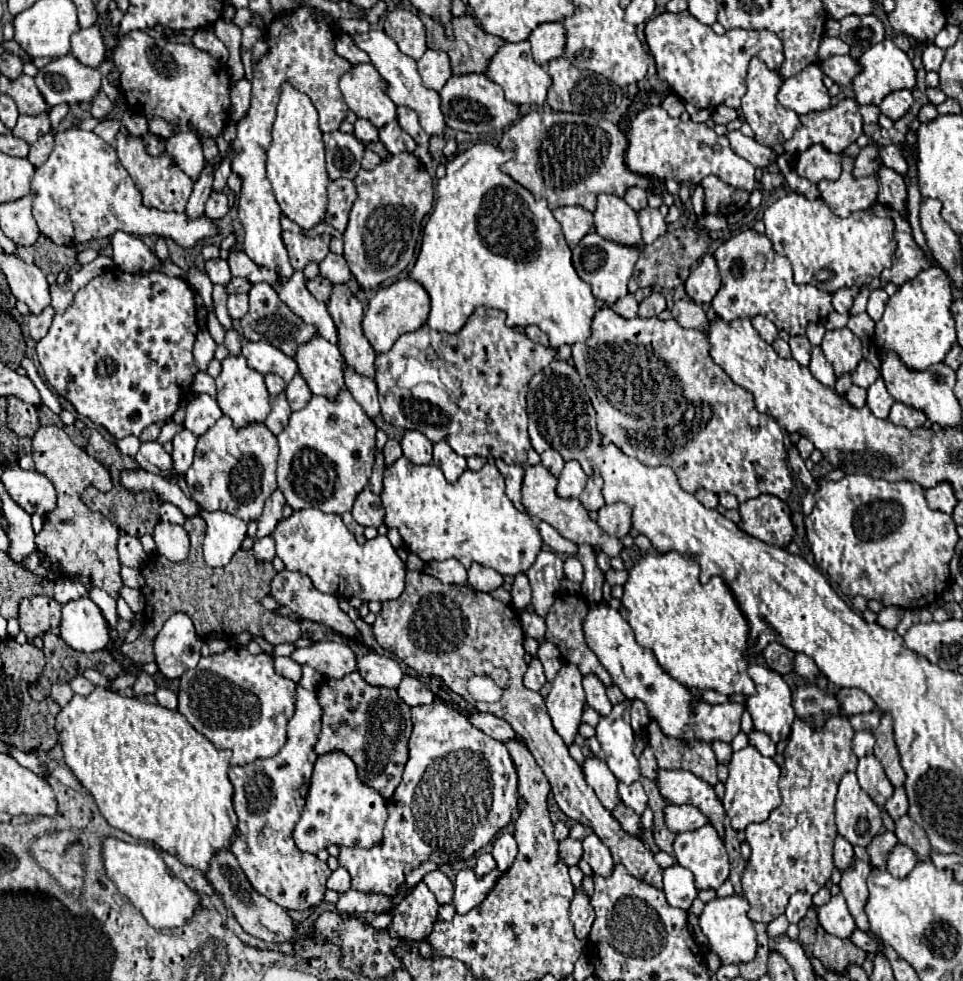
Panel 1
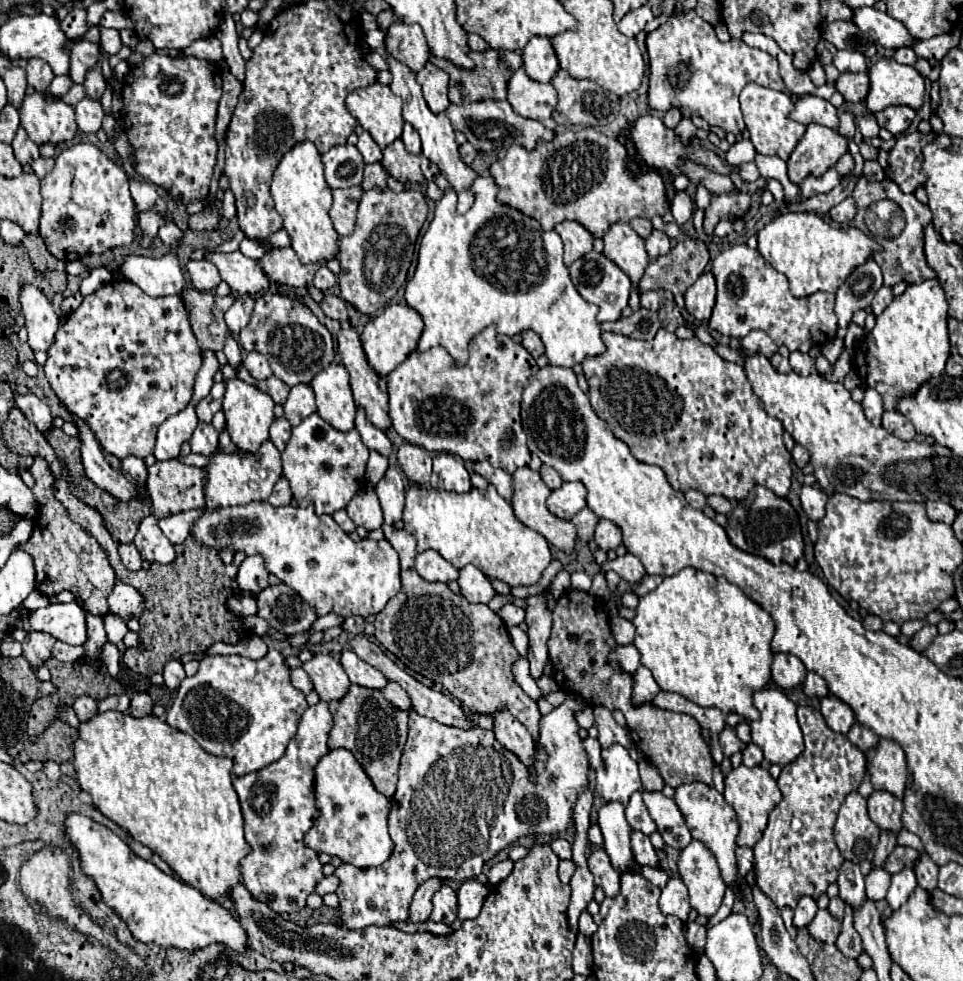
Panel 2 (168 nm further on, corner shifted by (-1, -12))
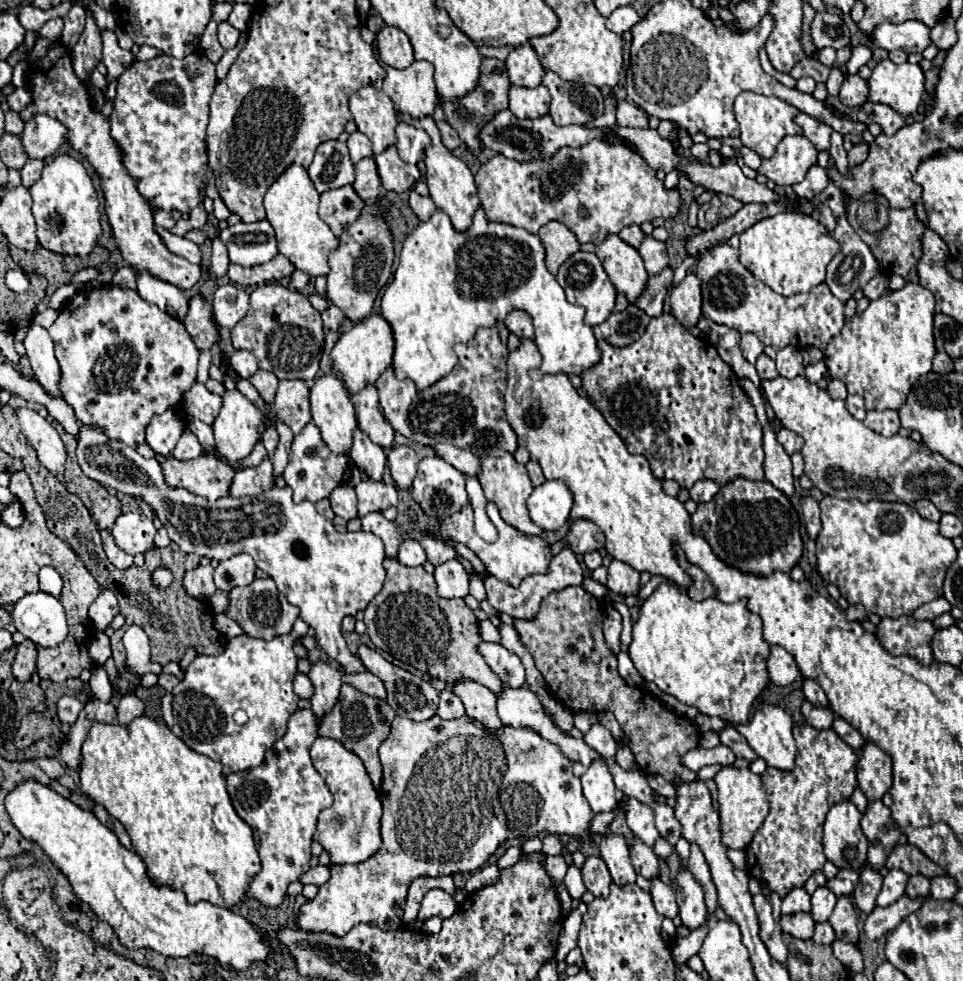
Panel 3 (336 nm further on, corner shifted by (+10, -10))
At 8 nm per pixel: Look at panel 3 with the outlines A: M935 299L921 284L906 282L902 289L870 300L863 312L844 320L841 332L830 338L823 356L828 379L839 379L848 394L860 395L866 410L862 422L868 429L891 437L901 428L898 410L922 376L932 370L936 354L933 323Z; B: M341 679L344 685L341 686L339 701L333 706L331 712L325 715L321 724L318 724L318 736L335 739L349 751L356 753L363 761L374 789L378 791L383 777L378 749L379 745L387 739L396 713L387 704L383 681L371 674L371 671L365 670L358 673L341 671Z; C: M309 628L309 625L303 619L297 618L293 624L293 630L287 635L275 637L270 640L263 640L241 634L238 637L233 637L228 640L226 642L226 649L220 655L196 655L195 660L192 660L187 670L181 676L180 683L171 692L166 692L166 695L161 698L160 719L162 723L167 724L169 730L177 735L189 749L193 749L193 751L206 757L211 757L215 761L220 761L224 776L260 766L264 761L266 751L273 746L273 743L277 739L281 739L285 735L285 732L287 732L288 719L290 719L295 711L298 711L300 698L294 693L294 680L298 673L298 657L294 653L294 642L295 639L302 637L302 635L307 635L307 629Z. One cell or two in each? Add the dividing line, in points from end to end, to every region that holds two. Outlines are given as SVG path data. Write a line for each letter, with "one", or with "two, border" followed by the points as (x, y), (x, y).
A: two, border (897, 410), (872, 409), (866, 412)
B: two, border (344, 683), (347, 682), (371, 696), (385, 699)
C: one

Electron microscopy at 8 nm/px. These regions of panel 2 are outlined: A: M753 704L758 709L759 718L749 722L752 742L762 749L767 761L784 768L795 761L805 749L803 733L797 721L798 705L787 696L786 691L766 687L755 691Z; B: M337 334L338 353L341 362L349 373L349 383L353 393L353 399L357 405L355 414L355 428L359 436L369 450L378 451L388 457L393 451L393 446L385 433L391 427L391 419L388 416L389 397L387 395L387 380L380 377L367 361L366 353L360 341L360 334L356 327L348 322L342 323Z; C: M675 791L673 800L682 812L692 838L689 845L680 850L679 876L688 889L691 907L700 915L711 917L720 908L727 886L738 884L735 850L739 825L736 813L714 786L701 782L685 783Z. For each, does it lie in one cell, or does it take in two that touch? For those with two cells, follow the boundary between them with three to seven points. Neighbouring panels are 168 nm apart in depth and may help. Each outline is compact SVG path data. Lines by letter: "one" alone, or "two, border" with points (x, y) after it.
A: one
B: two, border (357, 406), (361, 406), (365, 410), (366, 416), (384, 431)
C: two, border (692, 839), (701, 840), (715, 856), (721, 878), (727, 885)

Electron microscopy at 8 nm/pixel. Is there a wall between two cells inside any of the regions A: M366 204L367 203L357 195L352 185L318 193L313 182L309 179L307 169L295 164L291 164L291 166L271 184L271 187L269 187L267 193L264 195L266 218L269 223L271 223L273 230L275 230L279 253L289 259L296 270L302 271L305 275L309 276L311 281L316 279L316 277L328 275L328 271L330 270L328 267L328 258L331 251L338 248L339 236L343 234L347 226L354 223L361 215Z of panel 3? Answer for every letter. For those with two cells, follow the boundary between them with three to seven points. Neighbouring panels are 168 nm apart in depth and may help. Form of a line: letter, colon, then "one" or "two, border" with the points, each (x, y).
A: two, border (320, 193), (317, 214), (338, 238)

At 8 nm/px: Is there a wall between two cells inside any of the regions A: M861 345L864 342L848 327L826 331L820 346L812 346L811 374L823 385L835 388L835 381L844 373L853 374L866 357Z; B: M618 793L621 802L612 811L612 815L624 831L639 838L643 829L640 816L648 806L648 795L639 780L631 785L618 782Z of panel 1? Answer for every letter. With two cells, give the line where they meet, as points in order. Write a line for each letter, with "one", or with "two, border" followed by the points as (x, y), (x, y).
A: two, border (820, 346), (825, 359), (832, 366), (834, 373), (838, 377)
B: two, border (621, 802), (630, 808), (639, 816)

